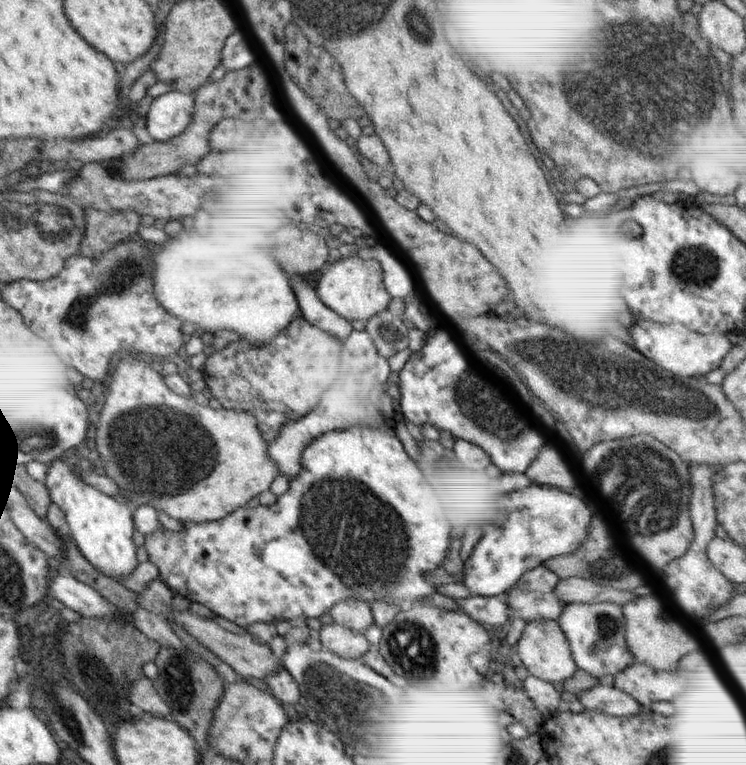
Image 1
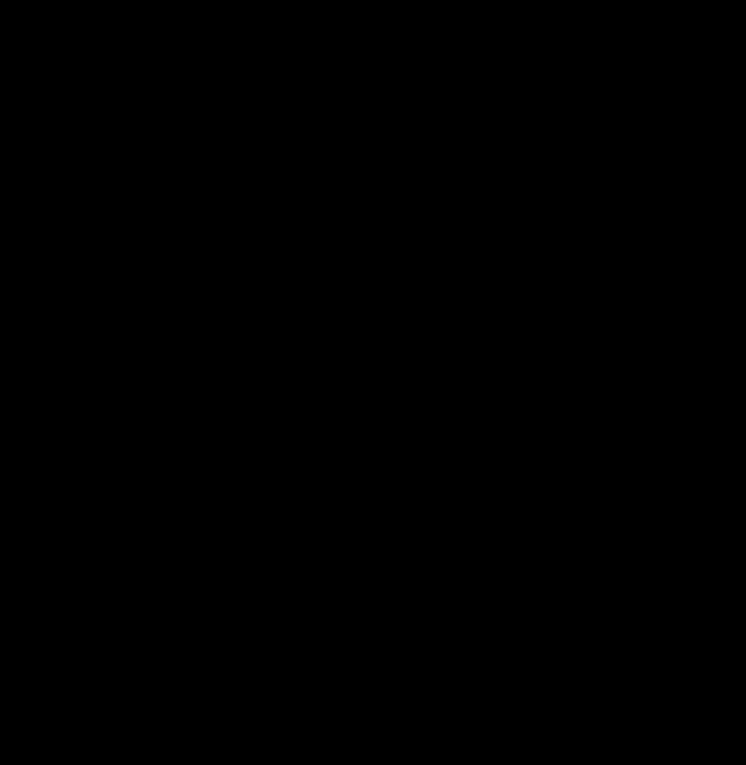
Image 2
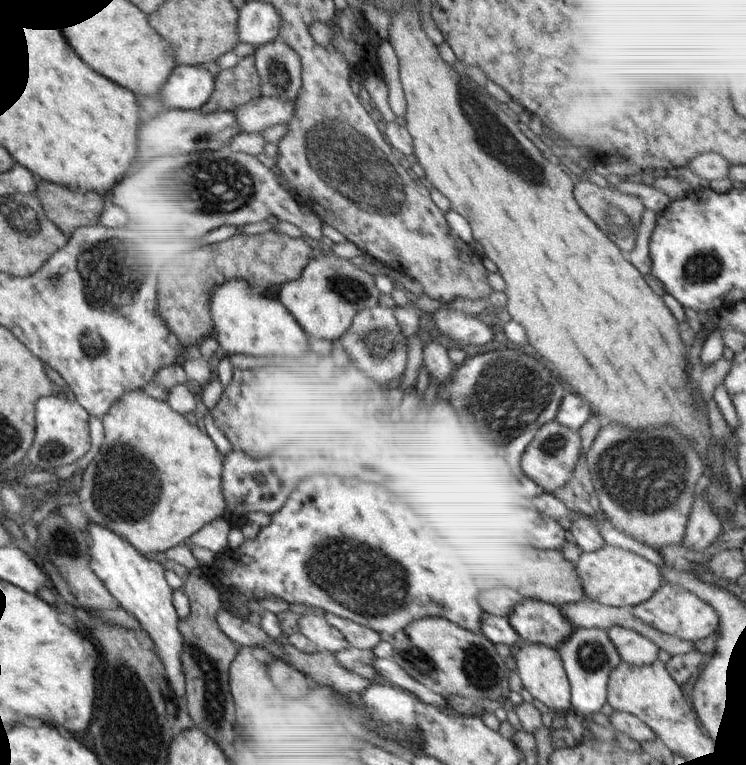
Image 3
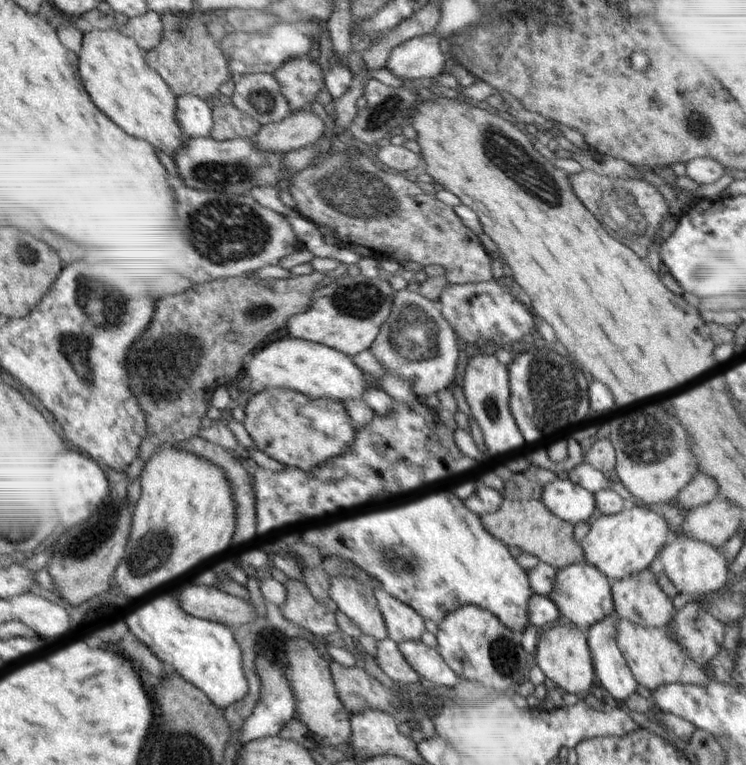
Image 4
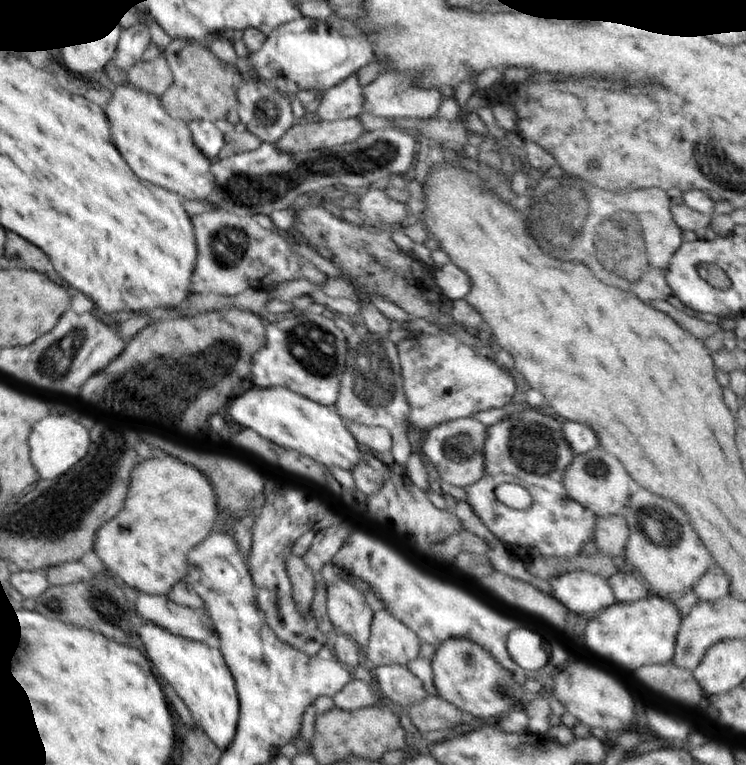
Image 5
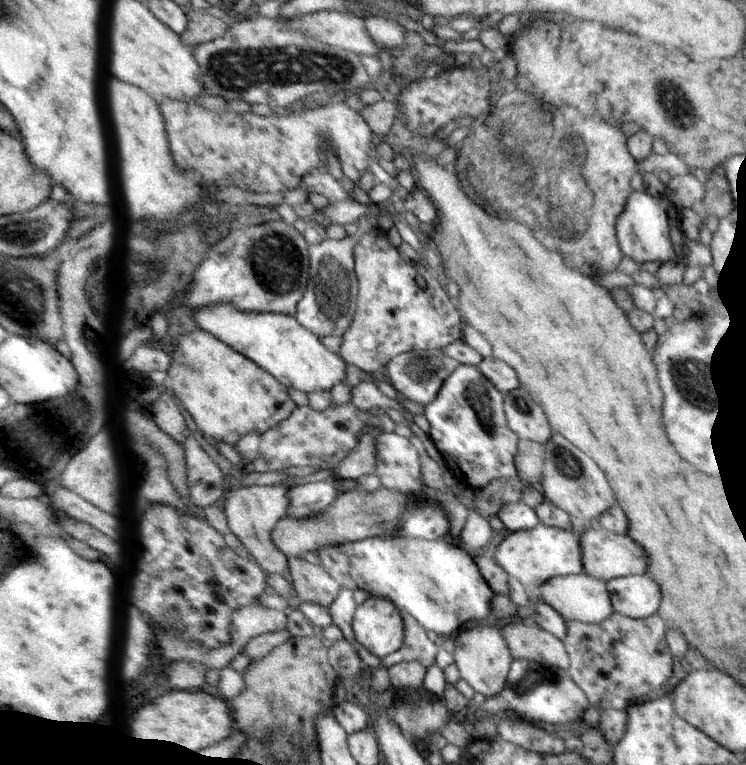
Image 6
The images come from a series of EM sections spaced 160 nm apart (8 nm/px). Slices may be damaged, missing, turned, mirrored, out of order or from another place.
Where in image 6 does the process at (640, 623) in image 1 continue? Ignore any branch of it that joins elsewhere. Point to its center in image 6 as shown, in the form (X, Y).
(586, 599)

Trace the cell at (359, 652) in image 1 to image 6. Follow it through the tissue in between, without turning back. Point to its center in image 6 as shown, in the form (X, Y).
(253, 511)

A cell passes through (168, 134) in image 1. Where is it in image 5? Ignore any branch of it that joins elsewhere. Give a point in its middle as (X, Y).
(209, 140)

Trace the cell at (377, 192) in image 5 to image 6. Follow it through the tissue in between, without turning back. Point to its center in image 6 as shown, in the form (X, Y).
(255, 153)

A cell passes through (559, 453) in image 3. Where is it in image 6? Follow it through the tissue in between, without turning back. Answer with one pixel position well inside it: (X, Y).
(526, 419)

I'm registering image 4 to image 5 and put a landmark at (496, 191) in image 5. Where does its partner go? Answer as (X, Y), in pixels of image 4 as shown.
(505, 142)

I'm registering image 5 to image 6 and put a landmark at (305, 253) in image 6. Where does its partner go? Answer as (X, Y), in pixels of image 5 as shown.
(336, 339)

